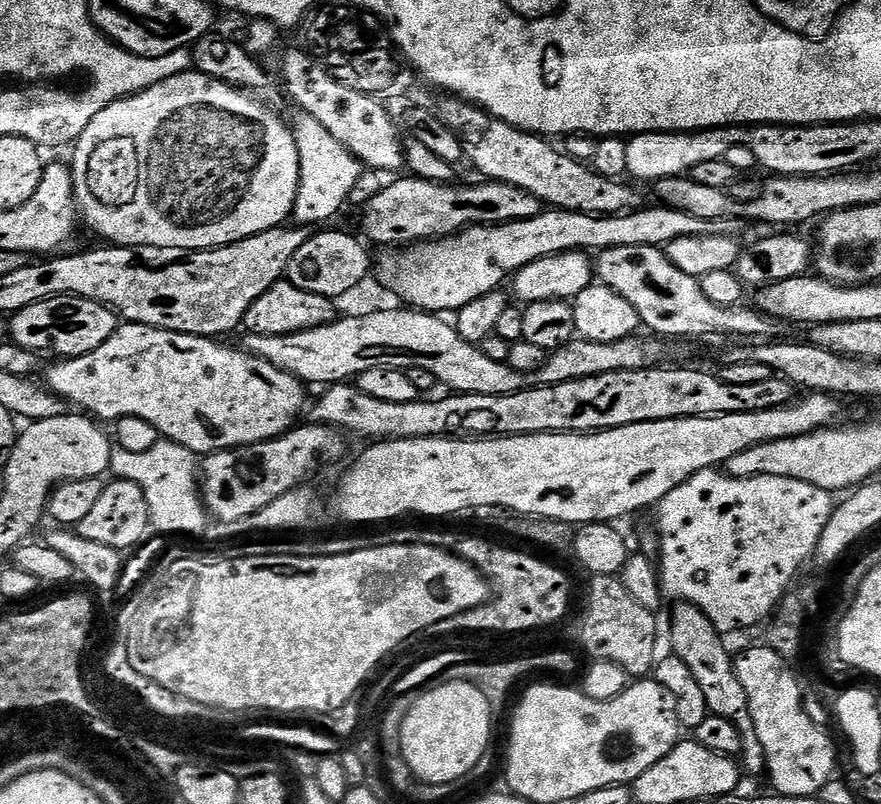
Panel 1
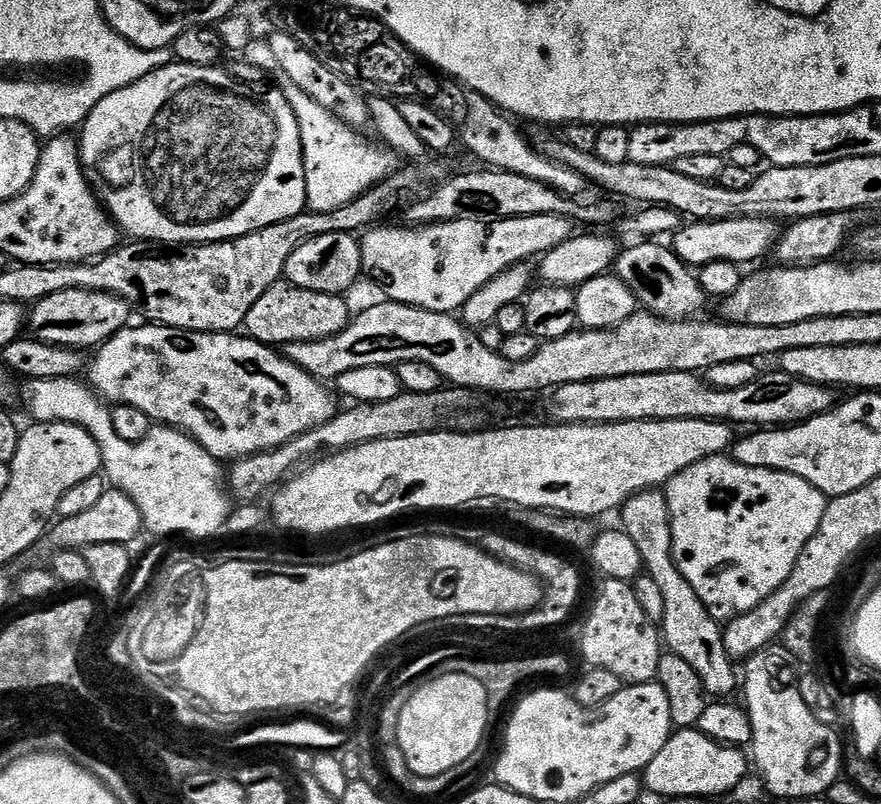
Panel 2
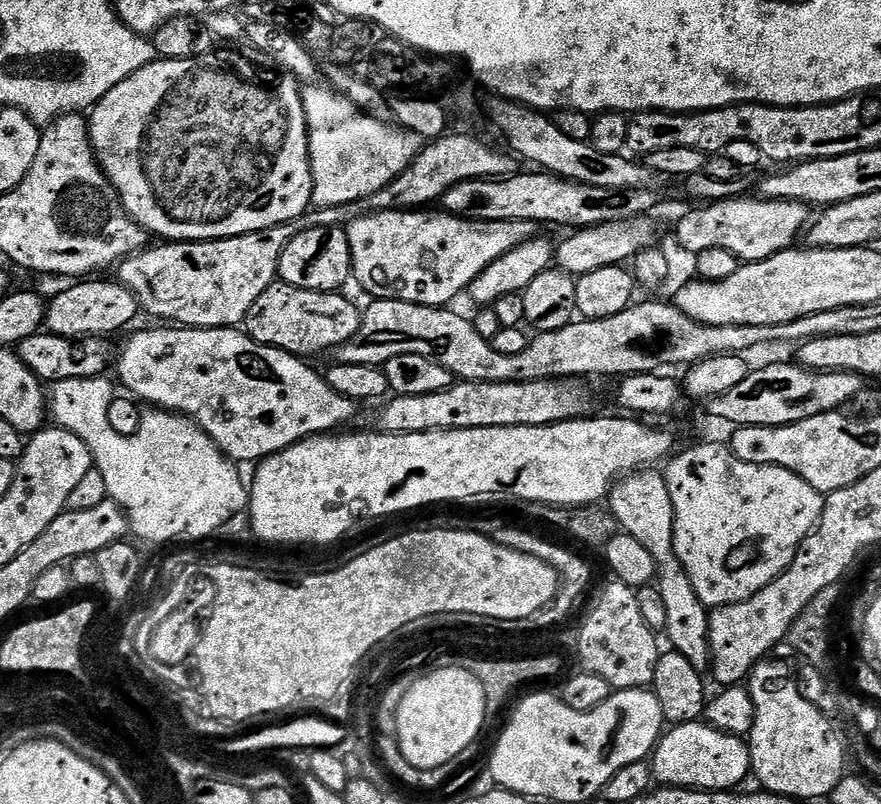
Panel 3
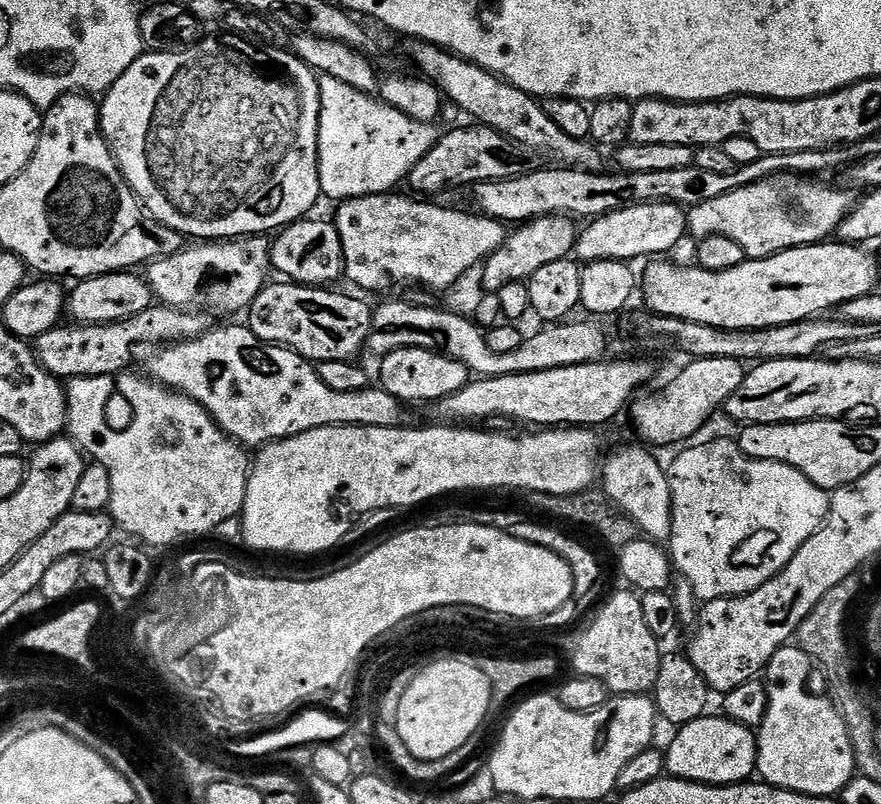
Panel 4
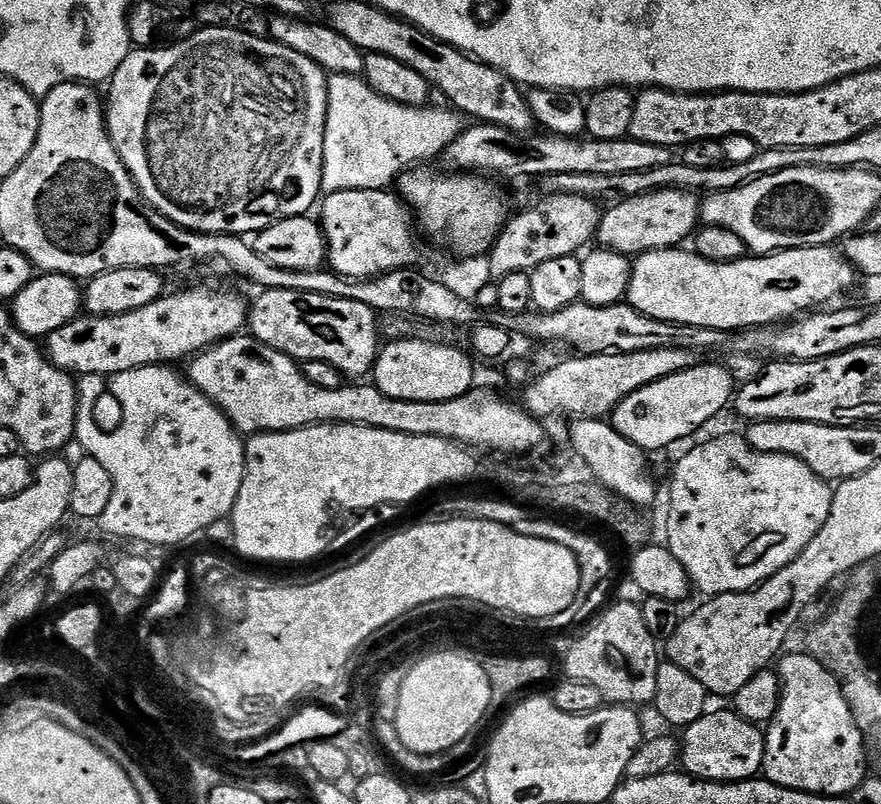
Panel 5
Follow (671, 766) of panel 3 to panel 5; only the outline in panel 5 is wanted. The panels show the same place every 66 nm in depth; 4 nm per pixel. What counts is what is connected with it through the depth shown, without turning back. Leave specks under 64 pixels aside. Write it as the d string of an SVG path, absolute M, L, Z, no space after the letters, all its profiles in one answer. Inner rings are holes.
M709 710L704 713L702 718L698 718L698 722L694 722L688 728L683 729L678 760L681 765L684 763L684 765L682 765L683 771L687 773L687 775L696 777L697 780L711 780L714 784L736 784L739 780L751 780L761 775L764 766L764 732L761 731L757 725L742 719L734 710L728 710L728 712L715 712L715 710Z

